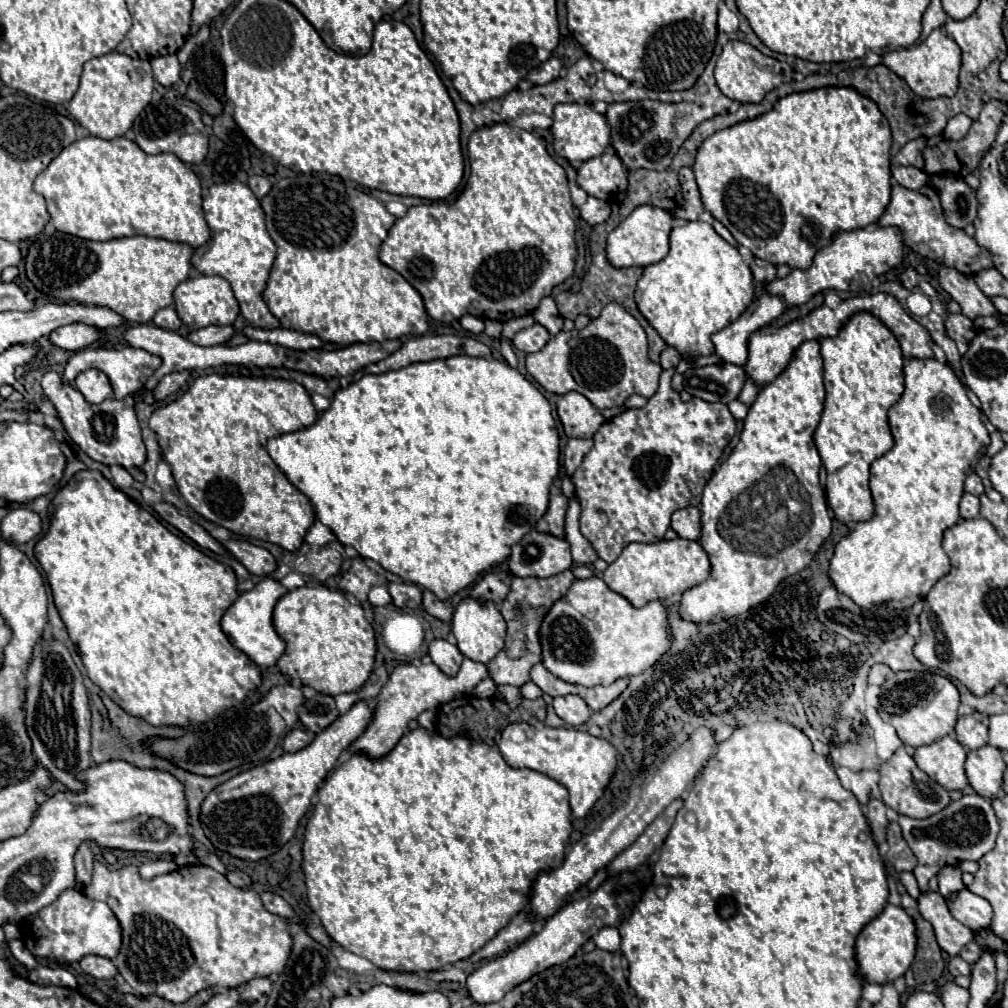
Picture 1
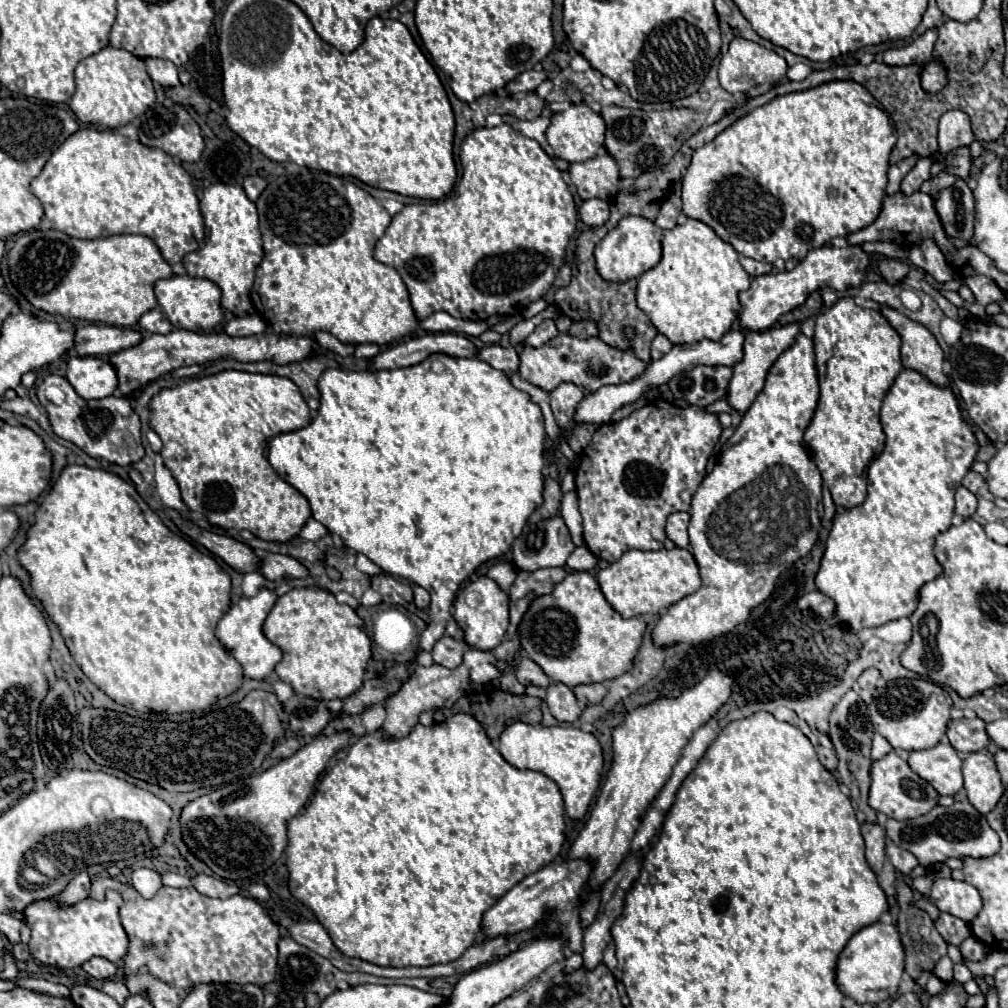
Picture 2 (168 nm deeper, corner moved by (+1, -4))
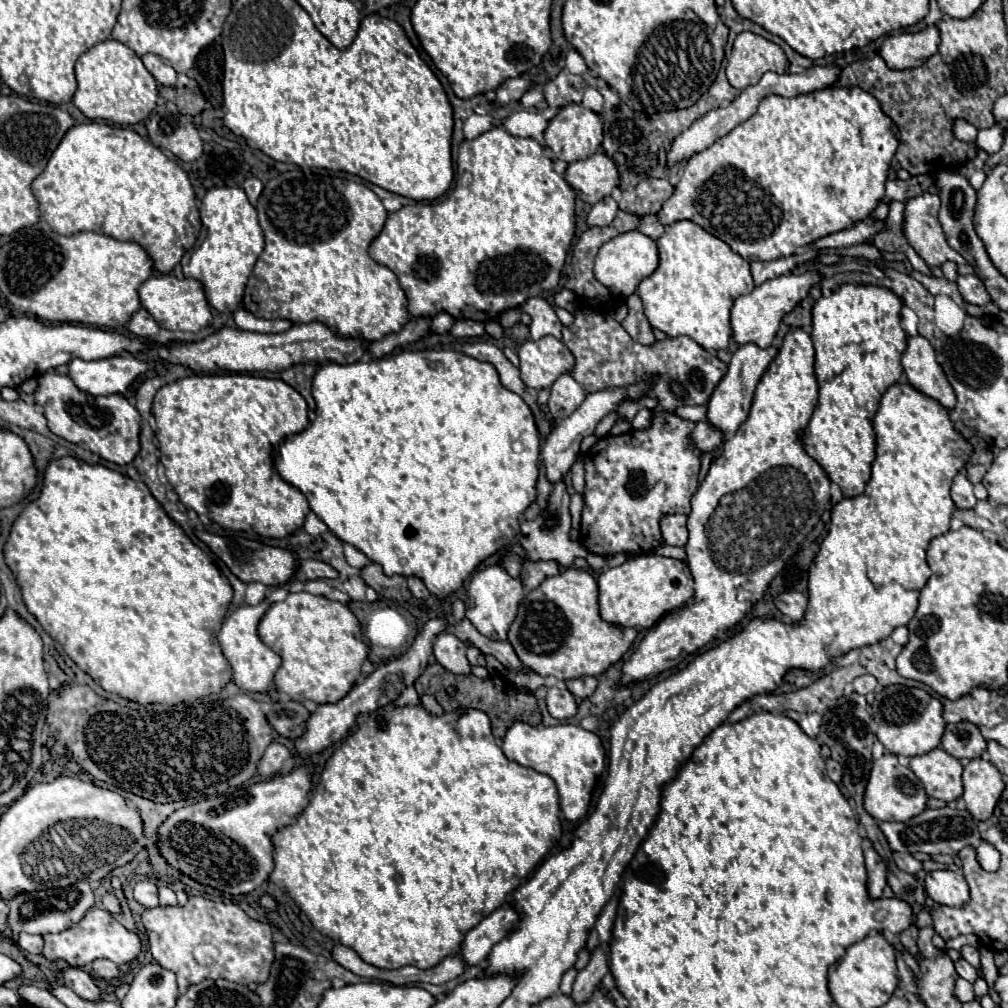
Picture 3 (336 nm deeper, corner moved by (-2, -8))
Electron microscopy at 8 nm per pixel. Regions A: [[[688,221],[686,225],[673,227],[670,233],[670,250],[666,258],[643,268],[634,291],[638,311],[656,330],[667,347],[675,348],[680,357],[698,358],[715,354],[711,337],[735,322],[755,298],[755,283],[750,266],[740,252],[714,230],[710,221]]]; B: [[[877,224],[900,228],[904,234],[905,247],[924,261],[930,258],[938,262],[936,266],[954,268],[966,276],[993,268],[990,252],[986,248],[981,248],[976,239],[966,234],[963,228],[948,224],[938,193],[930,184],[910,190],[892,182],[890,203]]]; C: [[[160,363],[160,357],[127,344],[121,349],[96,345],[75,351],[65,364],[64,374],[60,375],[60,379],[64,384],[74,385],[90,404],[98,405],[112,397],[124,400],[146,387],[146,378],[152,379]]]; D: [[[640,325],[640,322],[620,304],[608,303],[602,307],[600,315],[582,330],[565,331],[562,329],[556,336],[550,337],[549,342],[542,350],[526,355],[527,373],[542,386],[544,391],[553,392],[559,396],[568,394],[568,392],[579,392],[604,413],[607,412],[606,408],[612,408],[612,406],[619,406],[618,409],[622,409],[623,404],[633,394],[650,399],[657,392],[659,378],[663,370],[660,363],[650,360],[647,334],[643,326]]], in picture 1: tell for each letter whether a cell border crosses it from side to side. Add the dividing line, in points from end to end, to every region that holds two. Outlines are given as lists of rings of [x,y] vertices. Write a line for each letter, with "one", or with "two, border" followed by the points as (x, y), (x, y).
A: one
B: one
C: two, border (73, 384), (73, 380), (83, 370), (94, 367), (99, 369), (108, 379), (113, 396)
D: one

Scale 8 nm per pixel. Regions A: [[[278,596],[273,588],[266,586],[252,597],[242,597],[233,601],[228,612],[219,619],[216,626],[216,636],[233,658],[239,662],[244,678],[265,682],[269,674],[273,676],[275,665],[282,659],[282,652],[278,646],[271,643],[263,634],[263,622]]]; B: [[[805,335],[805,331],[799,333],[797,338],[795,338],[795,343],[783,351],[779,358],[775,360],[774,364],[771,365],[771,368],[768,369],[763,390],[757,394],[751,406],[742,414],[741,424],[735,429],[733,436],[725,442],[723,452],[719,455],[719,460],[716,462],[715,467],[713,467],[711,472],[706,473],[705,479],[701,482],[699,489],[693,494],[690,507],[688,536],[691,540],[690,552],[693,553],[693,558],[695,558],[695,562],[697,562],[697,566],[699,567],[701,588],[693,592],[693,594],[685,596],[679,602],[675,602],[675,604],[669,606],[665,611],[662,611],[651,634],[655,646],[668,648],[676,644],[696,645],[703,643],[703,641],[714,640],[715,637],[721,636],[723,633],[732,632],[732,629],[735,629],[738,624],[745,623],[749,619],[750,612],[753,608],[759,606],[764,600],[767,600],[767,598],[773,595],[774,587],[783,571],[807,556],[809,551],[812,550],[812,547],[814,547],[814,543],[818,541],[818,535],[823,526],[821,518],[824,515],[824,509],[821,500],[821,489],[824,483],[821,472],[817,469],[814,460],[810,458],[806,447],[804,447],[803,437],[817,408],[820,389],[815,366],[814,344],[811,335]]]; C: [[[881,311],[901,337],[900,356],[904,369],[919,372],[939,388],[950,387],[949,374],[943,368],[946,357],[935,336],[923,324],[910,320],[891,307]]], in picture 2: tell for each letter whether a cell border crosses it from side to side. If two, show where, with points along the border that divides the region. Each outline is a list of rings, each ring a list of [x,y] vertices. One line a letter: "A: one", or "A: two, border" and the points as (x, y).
A: one
B: one
C: one

